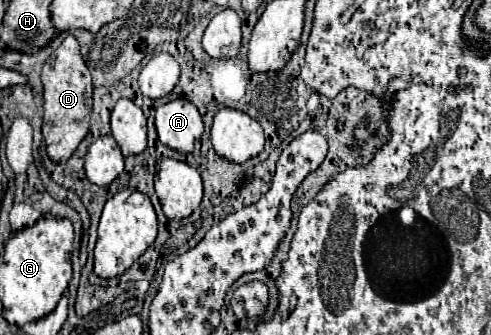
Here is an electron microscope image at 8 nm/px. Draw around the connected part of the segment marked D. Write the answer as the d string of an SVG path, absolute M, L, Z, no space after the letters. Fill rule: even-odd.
M69 34L63 44L53 52L53 56L45 62L41 80L45 88L43 138L47 144L47 154L53 162L67 162L89 130L94 90L89 68L79 54L79 42L75 40L75 36Z

